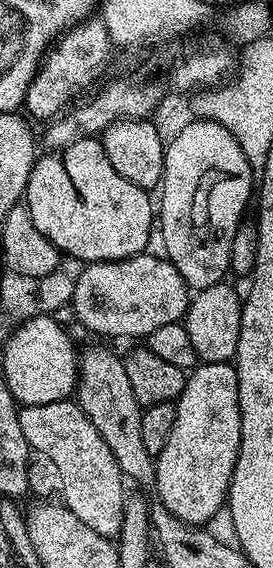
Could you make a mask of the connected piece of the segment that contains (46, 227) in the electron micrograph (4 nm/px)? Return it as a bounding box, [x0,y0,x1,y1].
[24,138,156,264]

